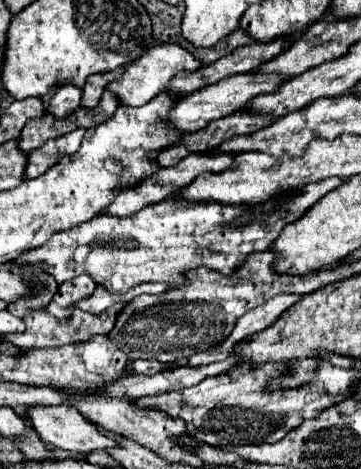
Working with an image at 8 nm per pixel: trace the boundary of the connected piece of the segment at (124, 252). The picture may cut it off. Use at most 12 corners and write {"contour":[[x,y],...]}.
{"contour":[[309,183],[239,229],[247,207],[165,199],[97,215],[17,263],[111,293],[185,271],[229,275],[339,185]]}

